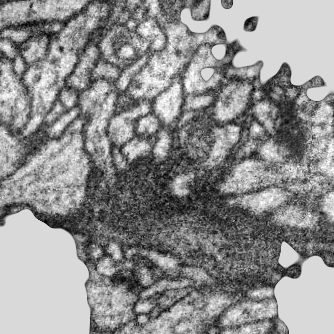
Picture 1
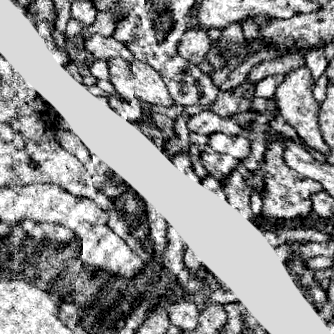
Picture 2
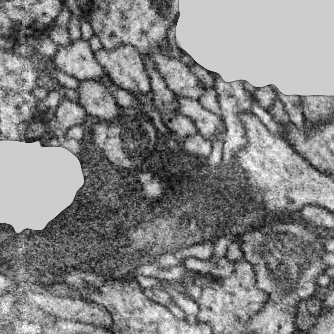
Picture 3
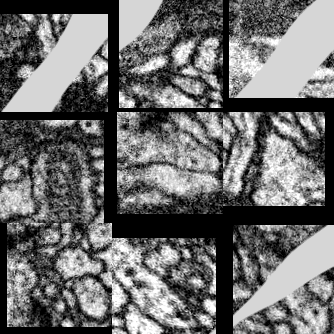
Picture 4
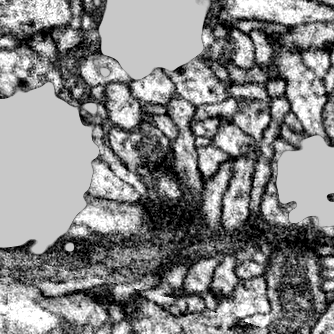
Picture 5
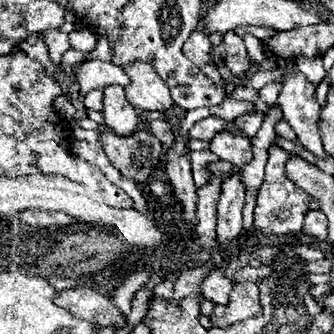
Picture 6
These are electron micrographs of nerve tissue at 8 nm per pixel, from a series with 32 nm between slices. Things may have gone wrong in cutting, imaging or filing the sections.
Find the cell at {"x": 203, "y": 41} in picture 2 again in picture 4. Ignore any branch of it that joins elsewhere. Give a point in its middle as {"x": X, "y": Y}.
{"x": 166, "y": 257}

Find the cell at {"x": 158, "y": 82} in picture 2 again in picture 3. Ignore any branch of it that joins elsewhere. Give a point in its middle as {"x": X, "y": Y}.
{"x": 125, "y": 67}

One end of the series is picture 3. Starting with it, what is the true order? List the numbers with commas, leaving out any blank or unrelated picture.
3, 1, 4, 5, 6, 2

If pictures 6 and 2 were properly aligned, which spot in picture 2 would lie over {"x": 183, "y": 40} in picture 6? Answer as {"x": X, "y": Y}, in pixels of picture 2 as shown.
{"x": 177, "y": 37}

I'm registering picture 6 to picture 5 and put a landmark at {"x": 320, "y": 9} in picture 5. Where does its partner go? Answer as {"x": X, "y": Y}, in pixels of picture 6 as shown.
{"x": 313, "y": 14}

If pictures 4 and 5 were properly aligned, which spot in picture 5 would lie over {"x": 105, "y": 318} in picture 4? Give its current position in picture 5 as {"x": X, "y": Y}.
{"x": 134, "y": 128}

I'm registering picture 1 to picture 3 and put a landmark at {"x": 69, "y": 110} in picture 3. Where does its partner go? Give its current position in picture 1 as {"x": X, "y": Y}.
{"x": 264, "y": 110}

